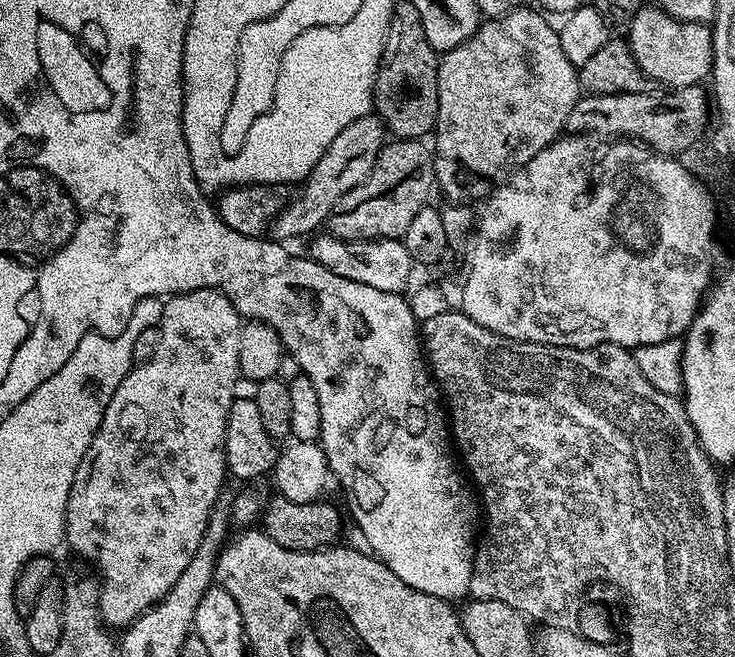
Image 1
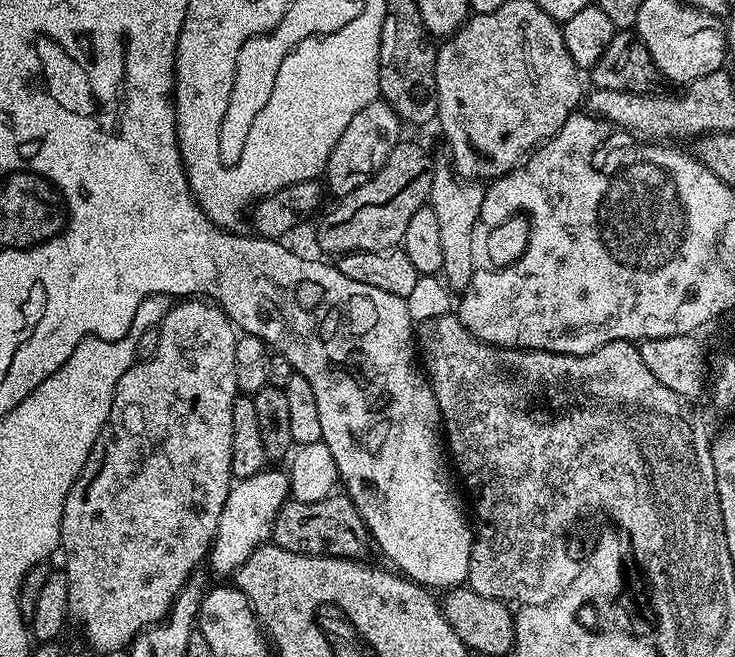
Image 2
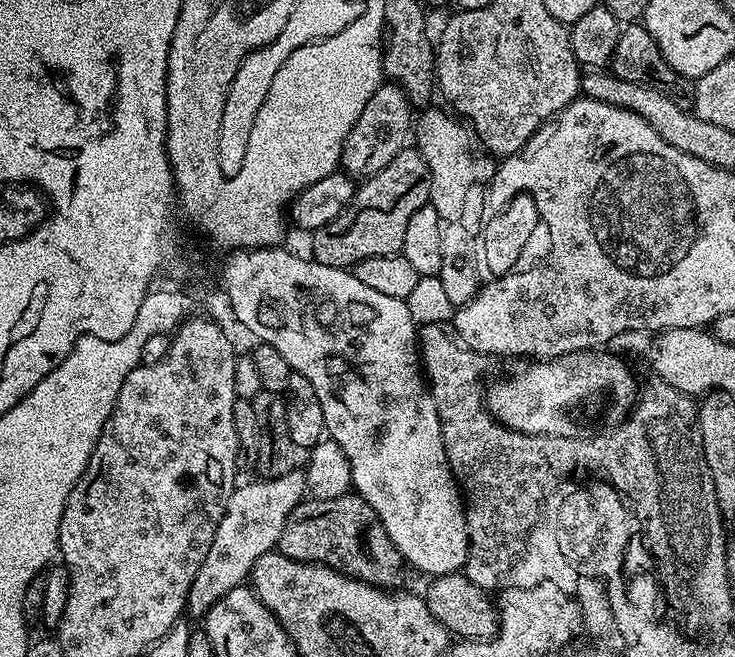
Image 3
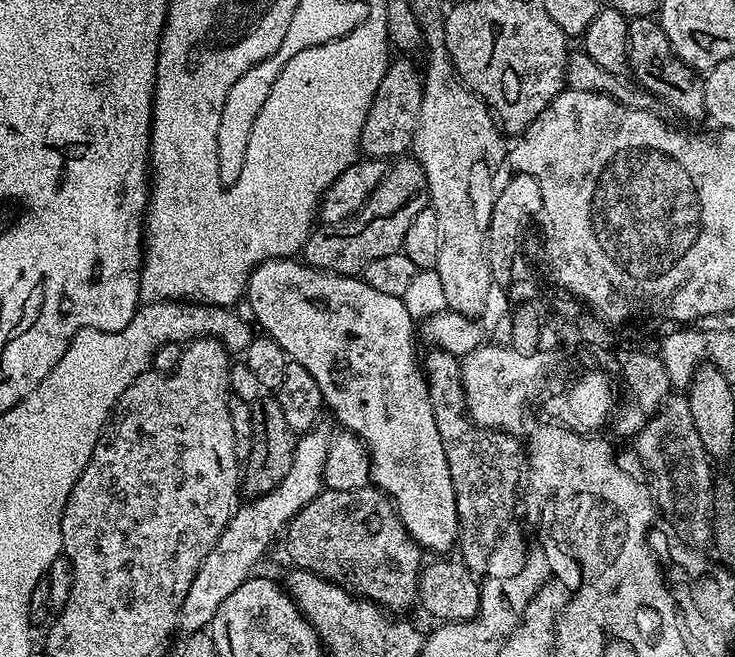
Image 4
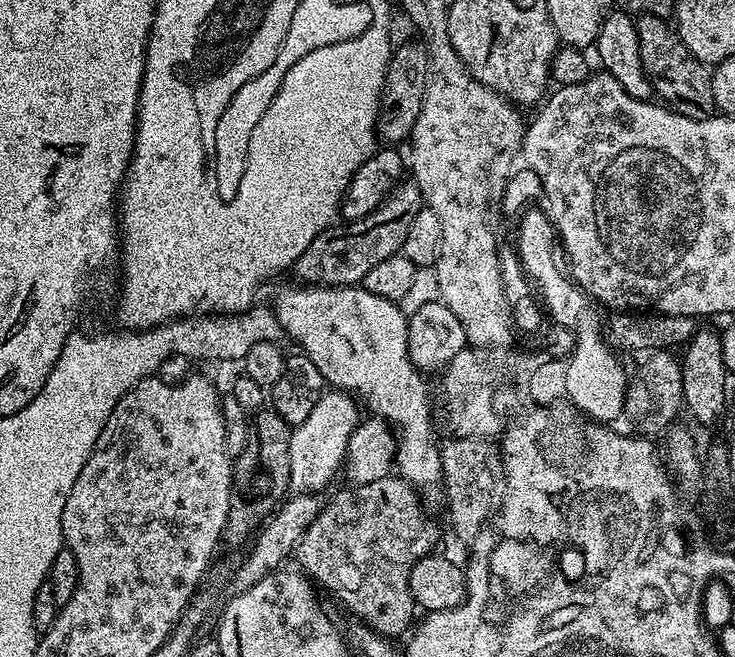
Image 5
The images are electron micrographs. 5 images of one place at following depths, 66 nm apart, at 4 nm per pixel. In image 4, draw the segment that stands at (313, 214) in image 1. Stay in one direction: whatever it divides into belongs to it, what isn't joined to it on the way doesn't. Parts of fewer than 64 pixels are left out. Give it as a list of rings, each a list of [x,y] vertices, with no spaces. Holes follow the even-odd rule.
[[[396,58],[389,63],[388,68],[382,74],[382,82],[378,82],[378,90],[372,99],[370,110],[366,114],[366,122],[362,126],[360,135],[360,152],[365,157],[373,160],[391,161],[400,158],[412,147],[412,135],[418,122],[418,110],[422,110],[422,98],[424,97],[424,81],[421,69],[411,64],[411,59]]]

